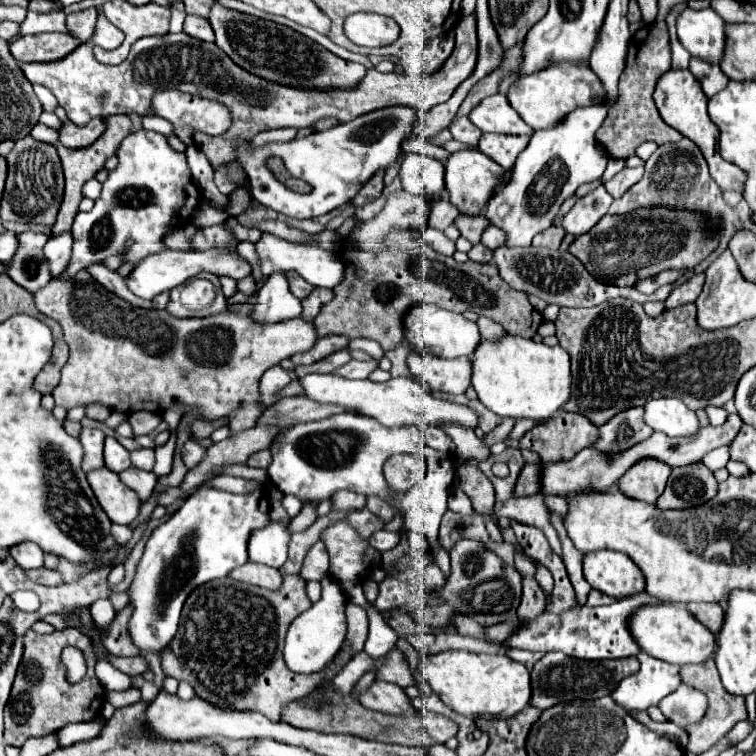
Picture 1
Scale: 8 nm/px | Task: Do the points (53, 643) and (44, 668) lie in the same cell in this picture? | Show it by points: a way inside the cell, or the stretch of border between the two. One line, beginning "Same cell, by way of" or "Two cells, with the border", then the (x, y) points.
Same cell, by way of (47, 655)

